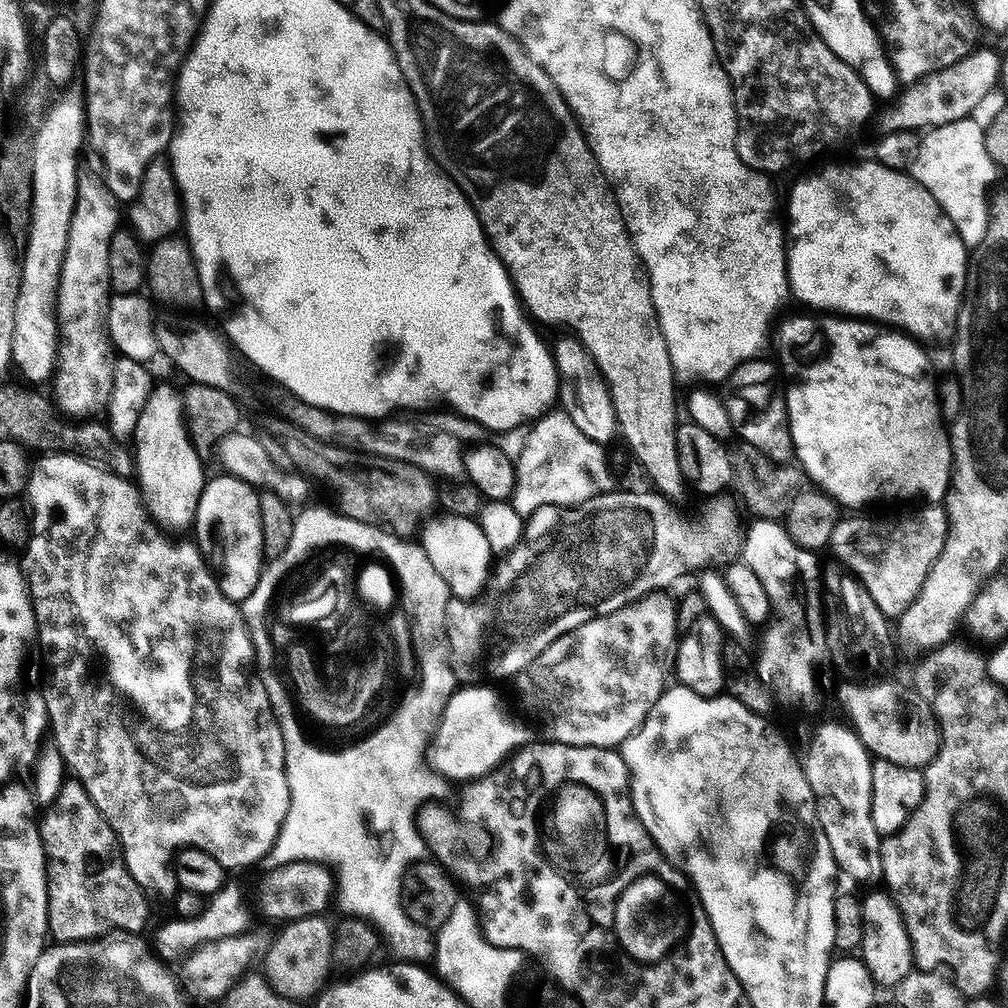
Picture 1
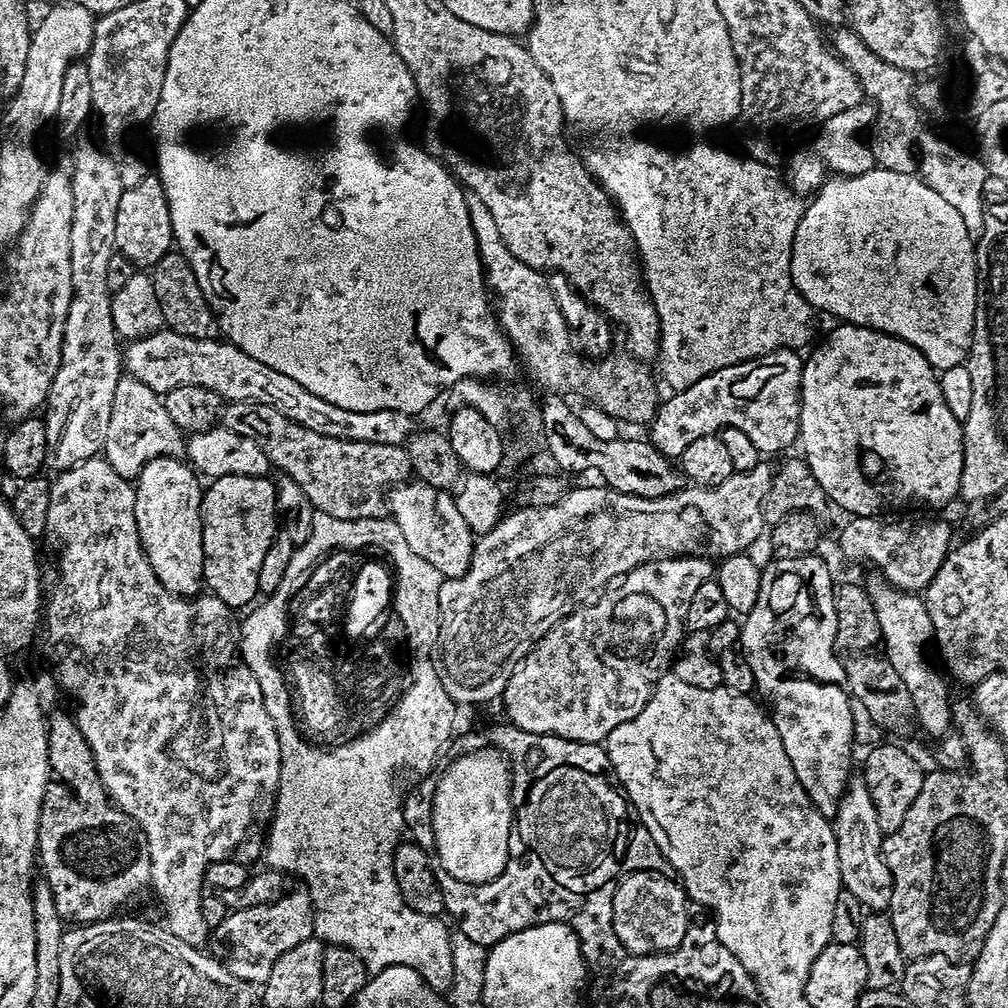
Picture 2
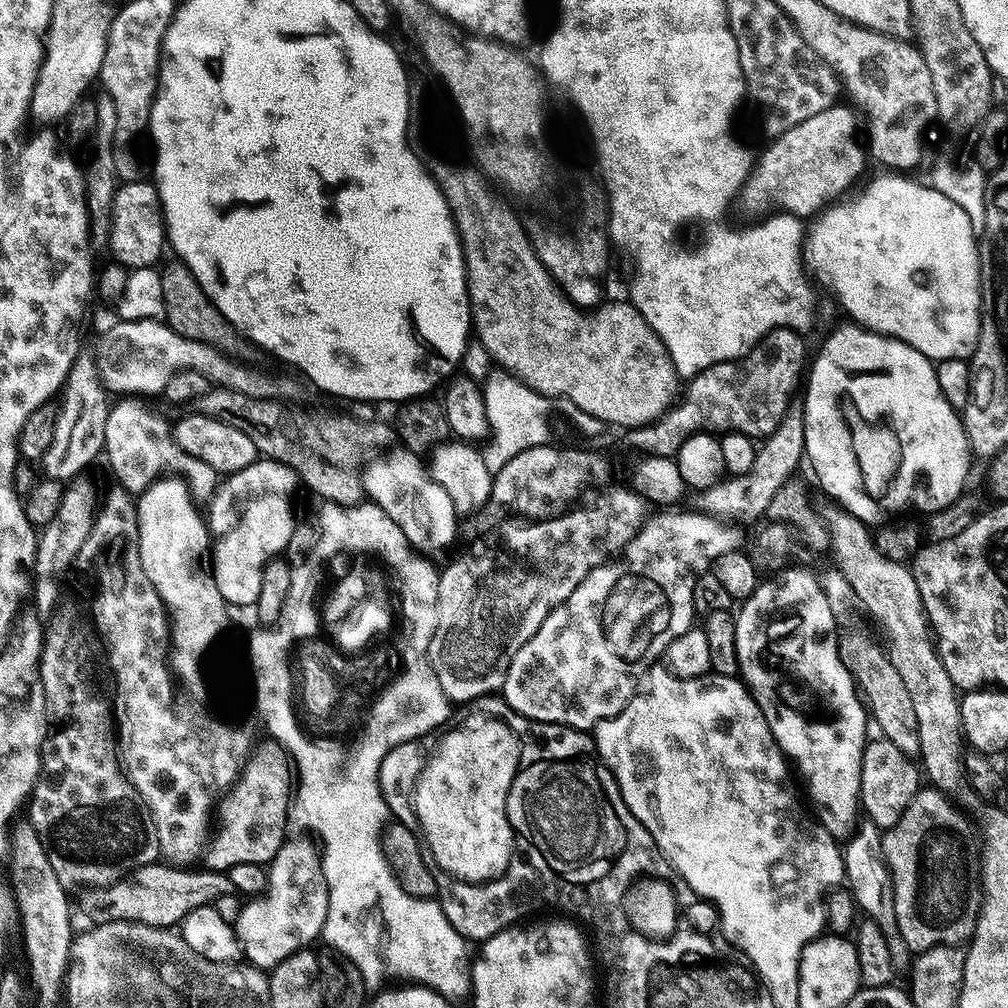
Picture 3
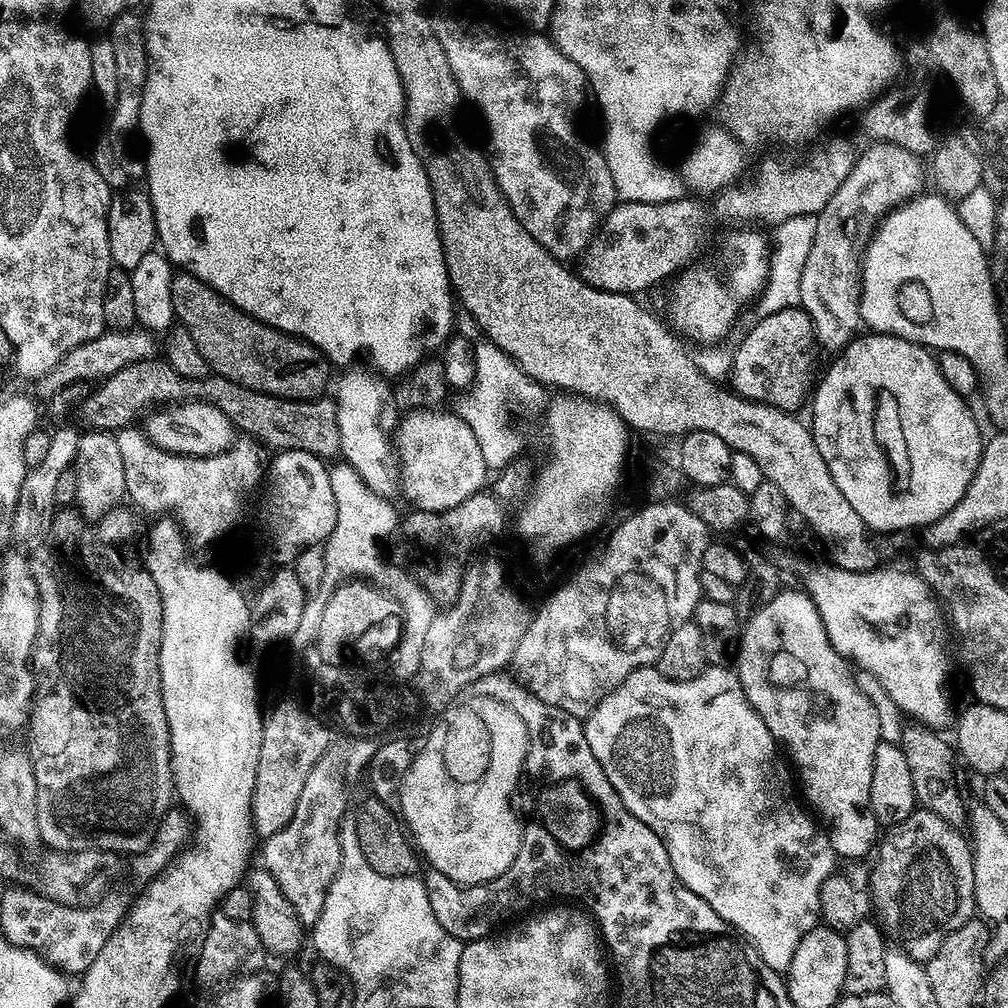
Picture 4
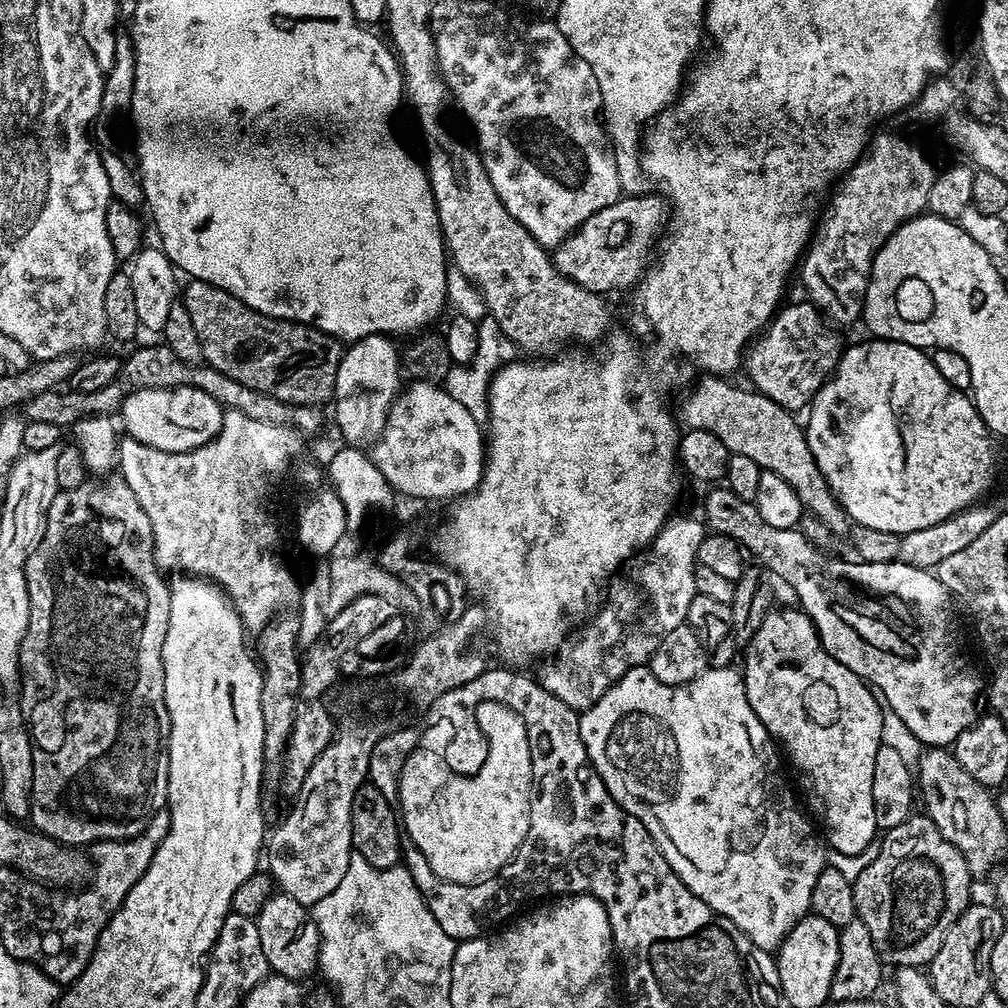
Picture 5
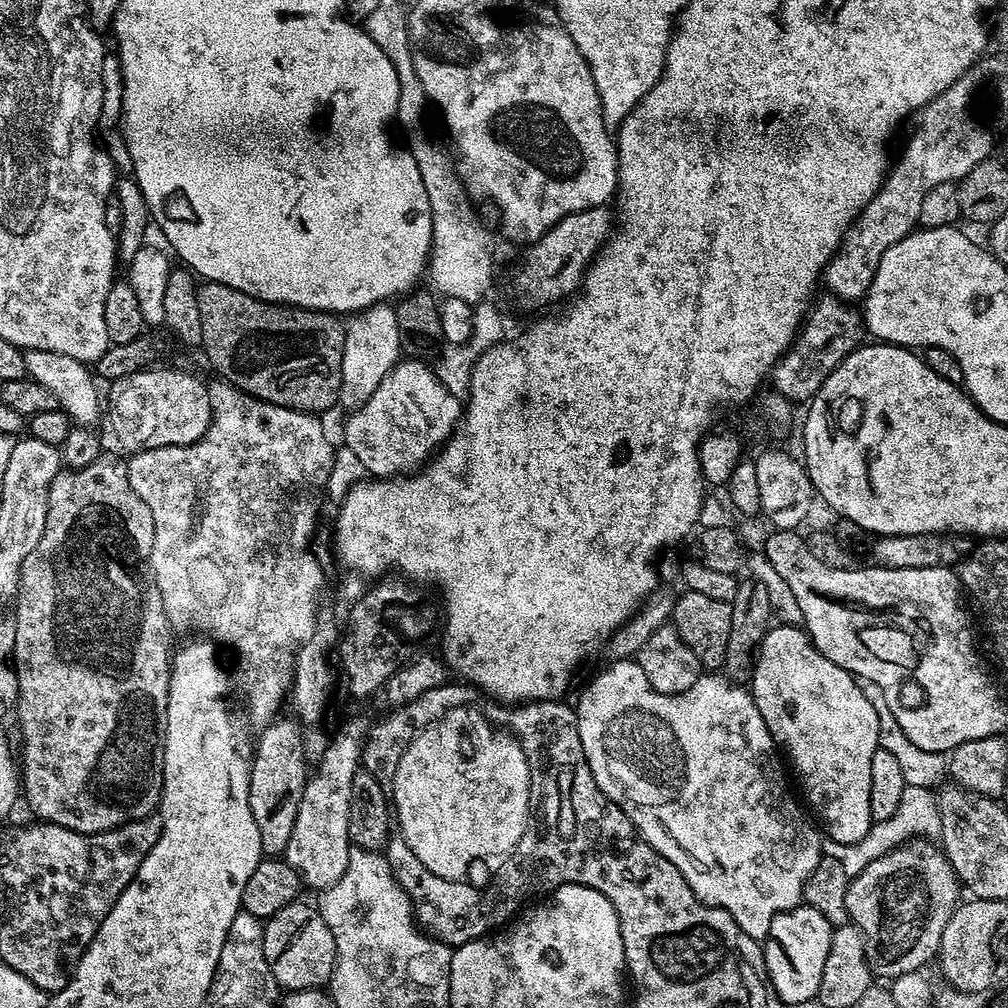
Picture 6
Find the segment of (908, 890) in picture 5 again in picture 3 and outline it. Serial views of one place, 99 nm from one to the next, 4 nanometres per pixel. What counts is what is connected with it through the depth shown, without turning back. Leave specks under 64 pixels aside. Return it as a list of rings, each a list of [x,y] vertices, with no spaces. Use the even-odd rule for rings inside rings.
[[[924,786],[916,793],[910,806],[906,806],[896,825],[883,833],[882,843],[884,862],[892,874],[894,914],[906,946],[913,953],[919,954],[927,948],[937,948],[940,944],[959,945],[967,941],[976,931],[982,899],[978,840],[969,817],[943,792],[938,792],[931,786]]]

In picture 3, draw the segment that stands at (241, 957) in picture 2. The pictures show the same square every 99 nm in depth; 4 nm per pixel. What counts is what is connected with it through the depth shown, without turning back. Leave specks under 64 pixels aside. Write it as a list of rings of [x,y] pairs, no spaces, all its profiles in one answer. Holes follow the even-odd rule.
[[[288,838],[267,865],[266,897],[252,898],[243,905],[235,922],[242,956],[254,968],[271,970],[290,954],[305,951],[321,939],[328,913],[328,887],[322,852],[308,840]]]

